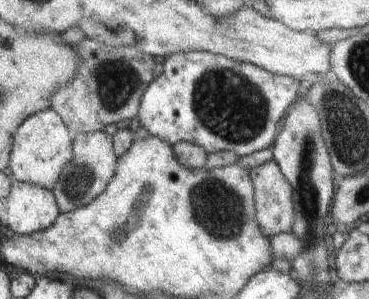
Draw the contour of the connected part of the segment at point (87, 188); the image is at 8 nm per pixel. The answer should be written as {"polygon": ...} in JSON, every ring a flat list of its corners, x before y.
{"polygon":[[106,130,75,135,74,151,74,161,64,169,61,180,53,189,63,213,70,213,79,207,86,207,90,203,94,203,96,199,106,193,110,182,119,171,120,159,116,155,115,141,112,139,112,135,106,133]]}

